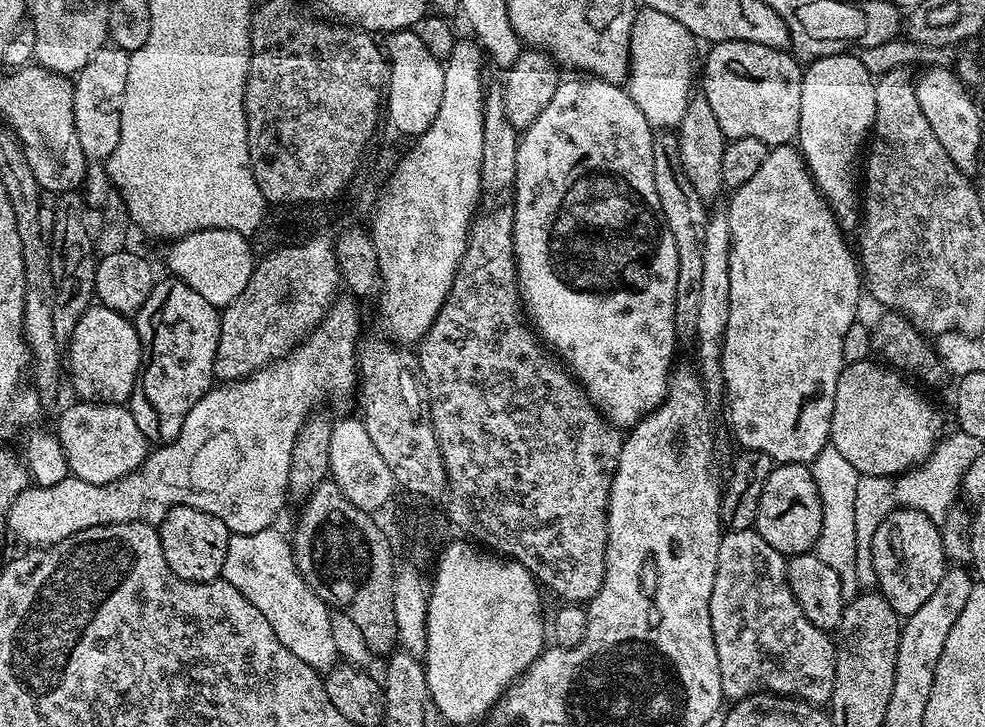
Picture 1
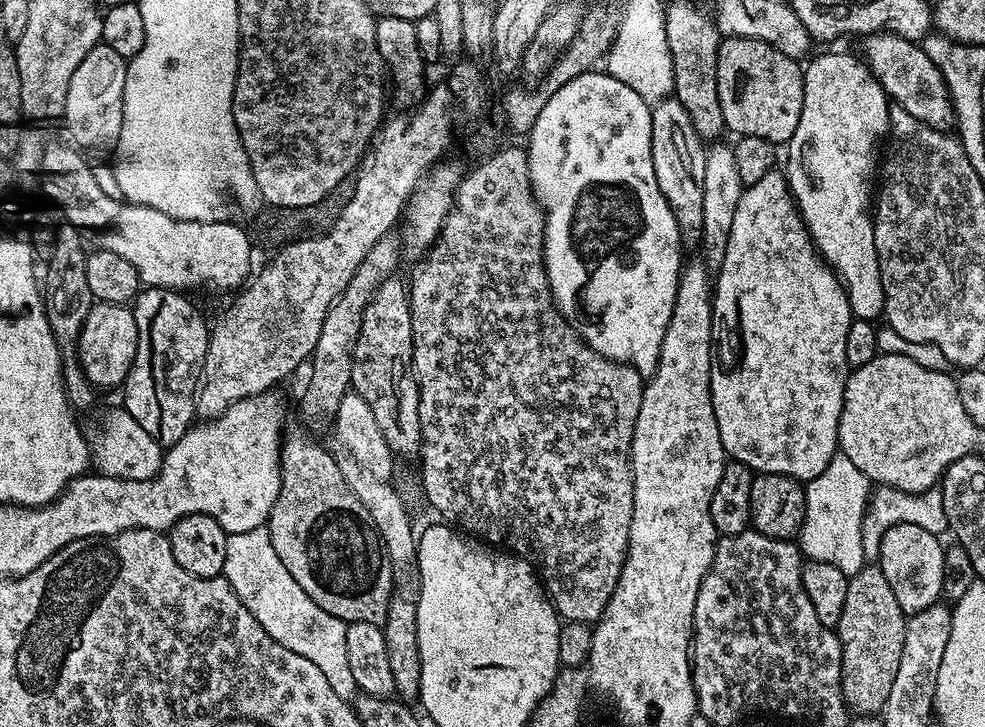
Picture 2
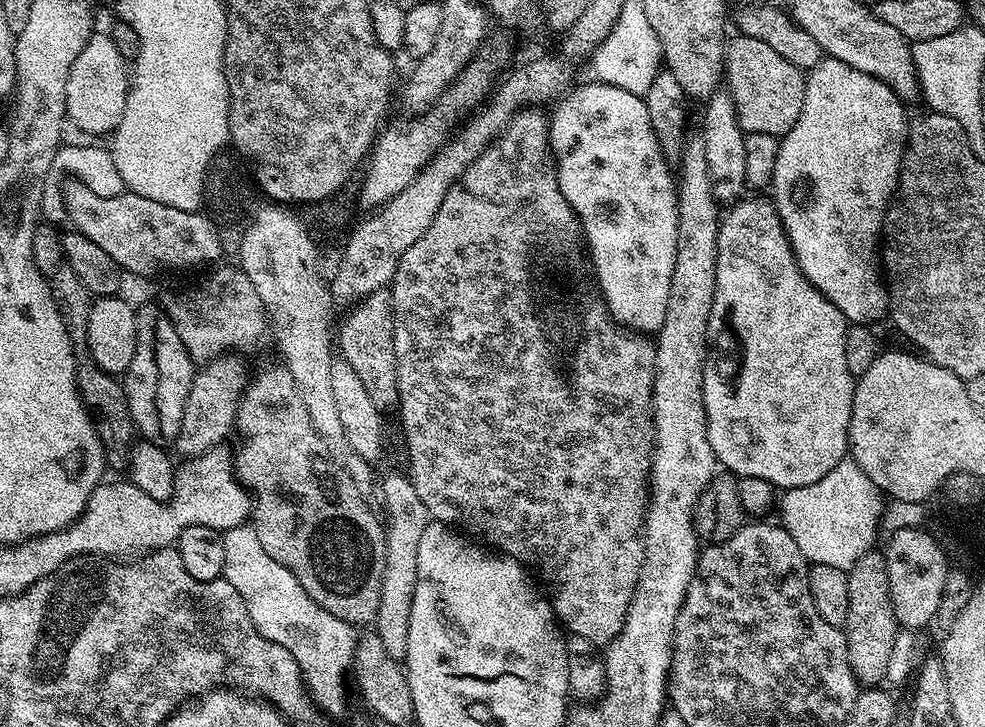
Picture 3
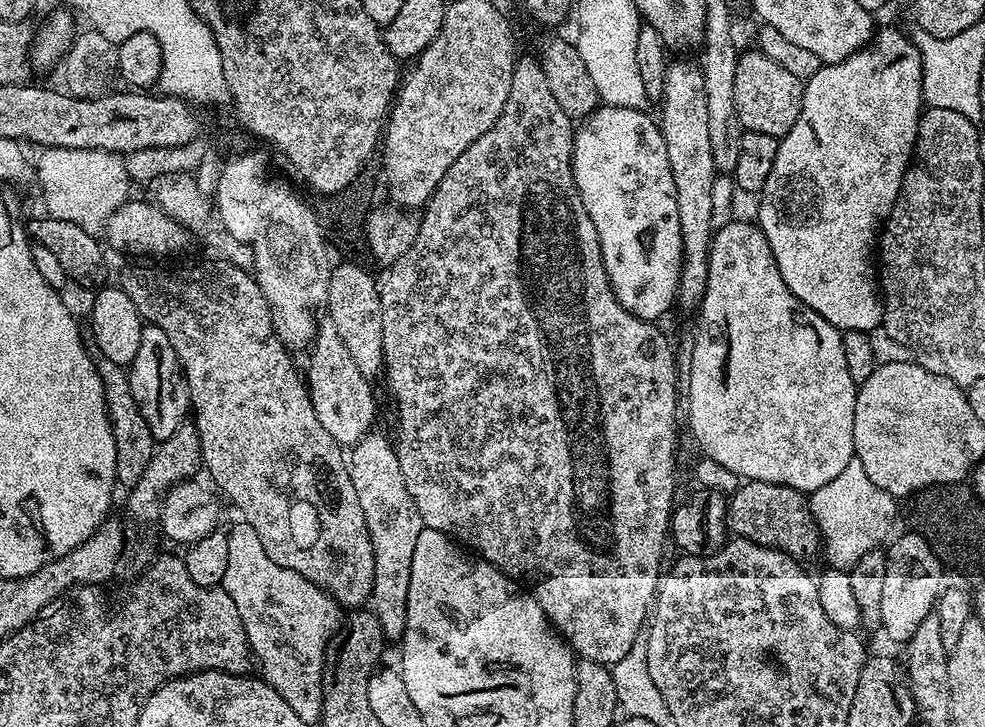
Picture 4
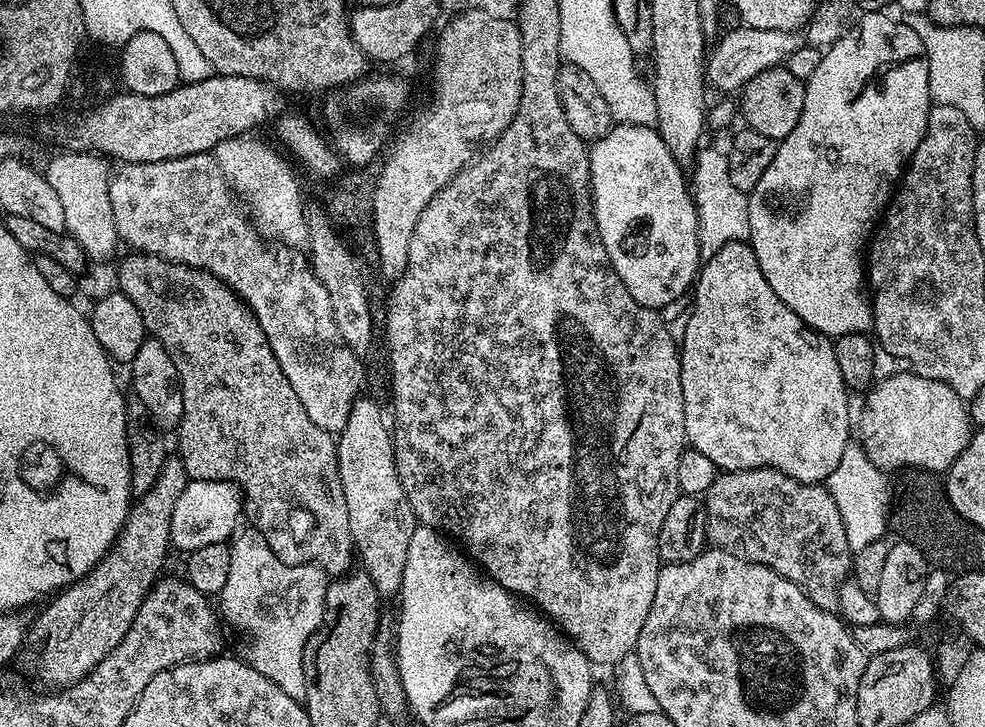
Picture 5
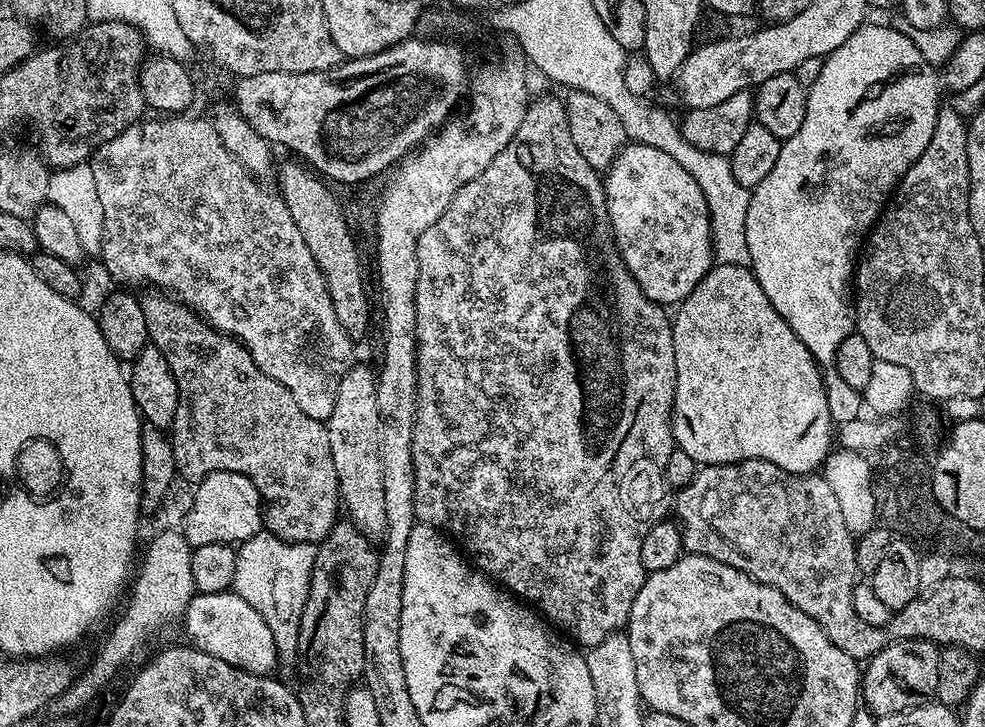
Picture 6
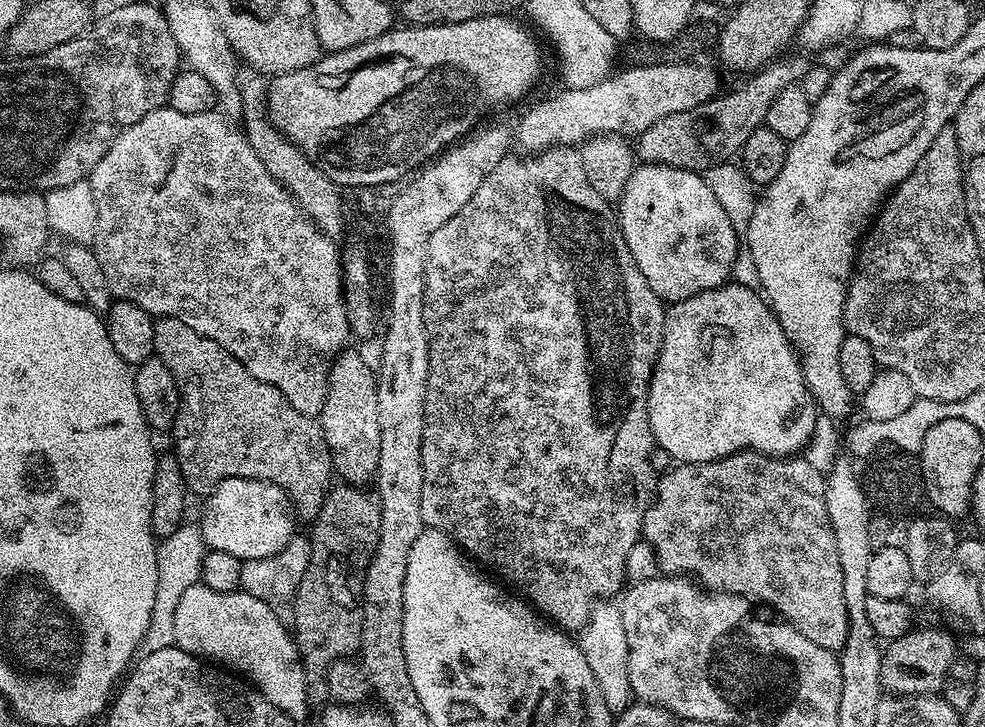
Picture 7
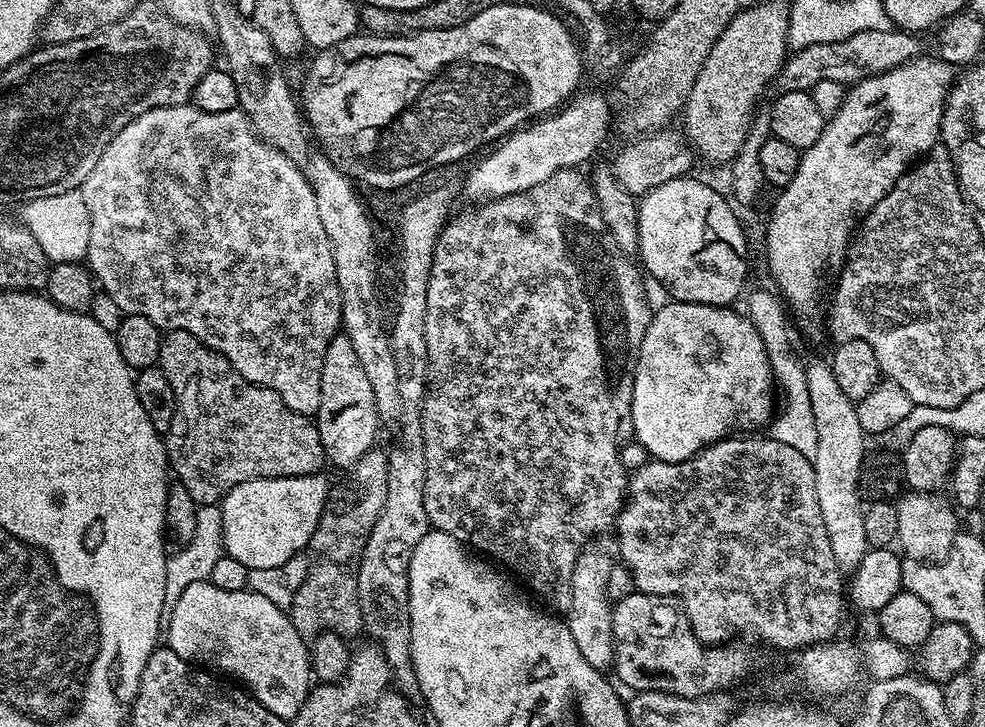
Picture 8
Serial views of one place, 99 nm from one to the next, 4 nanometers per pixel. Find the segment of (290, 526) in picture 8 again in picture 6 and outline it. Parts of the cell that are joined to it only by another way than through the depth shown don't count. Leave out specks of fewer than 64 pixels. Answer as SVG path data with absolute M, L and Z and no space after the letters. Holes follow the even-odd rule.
M212 472L195 485L192 505L184 516L182 531L193 548L210 546L210 542L222 542L233 546L248 540L262 528L262 501L254 482L246 474Z

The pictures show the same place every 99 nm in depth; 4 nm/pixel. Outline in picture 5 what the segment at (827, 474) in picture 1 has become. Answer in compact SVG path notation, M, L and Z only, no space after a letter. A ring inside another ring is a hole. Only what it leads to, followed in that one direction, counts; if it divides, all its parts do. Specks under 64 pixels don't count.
M850 442L842 452L838 466L824 481L825 488L838 506L843 526L846 527L847 542L854 552L883 539L887 533L890 522L891 491L890 484L887 484L886 480L885 473L870 462L863 445Z

